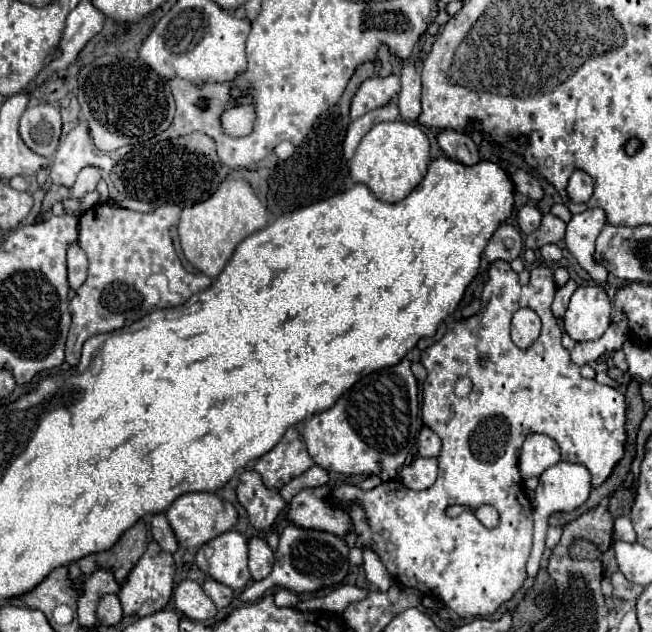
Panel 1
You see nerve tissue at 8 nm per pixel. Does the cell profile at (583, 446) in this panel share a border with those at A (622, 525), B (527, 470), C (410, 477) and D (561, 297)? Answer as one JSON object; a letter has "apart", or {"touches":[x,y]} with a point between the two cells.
{"A":"apart","B":{"touches":[524,441]},"C":{"touches":[425,488]},"D":{"touches":[551,305]}}

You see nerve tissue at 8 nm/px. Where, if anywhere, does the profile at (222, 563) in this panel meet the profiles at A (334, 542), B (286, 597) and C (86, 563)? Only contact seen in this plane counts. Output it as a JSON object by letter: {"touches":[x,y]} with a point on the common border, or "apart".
{"A":{"touches":[245,588]},"B":"apart","C":"apart"}

